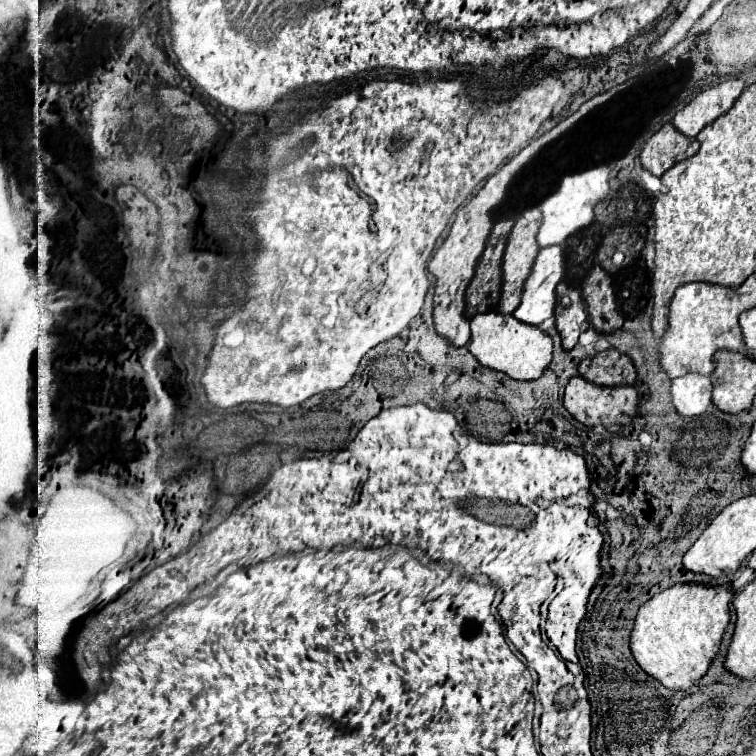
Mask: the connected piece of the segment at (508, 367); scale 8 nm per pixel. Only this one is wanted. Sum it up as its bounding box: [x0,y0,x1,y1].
[468,311,554,379]

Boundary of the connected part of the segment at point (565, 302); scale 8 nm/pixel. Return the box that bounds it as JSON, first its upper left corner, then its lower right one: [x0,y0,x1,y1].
[556,283,590,351]

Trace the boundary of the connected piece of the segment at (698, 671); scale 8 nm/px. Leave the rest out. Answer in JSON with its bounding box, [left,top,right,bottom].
[630,583,734,691]

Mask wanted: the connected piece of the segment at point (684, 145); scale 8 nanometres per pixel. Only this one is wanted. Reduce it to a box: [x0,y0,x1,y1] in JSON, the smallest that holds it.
[640,123,698,177]

